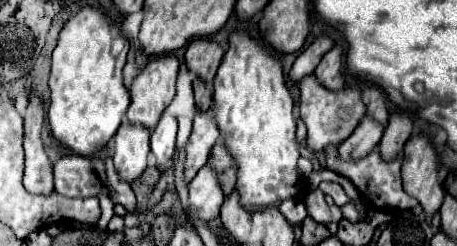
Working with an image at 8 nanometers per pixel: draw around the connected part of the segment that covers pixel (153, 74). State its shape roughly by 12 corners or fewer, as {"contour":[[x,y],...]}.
{"contour":[[150,58],[130,86],[132,124],[154,128],[176,94],[178,60]]}

